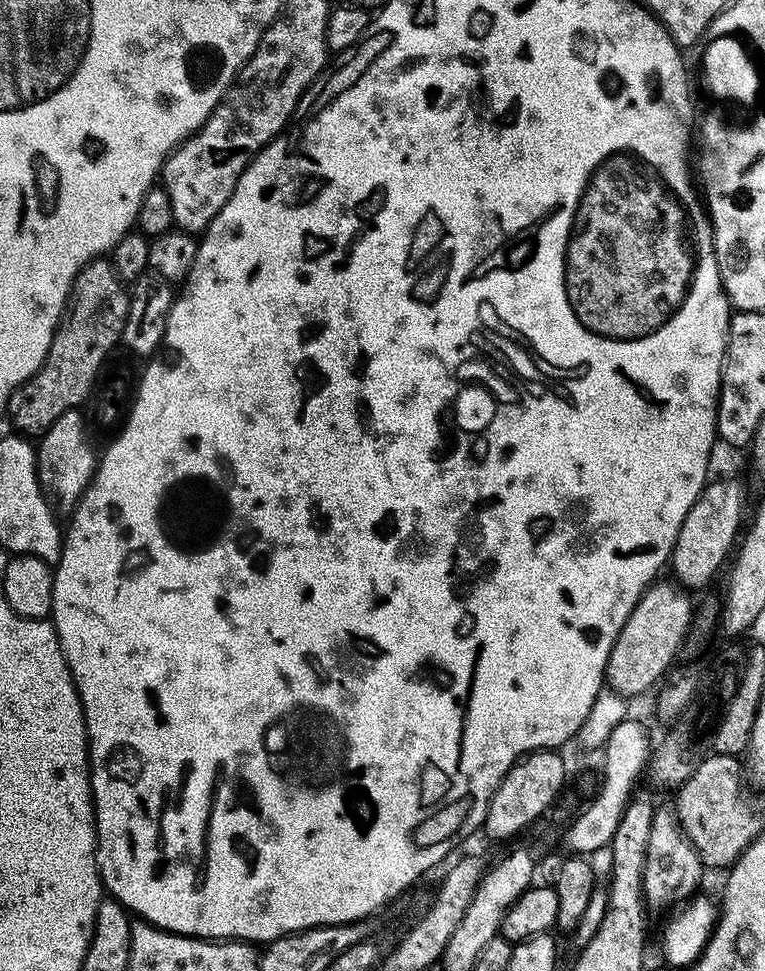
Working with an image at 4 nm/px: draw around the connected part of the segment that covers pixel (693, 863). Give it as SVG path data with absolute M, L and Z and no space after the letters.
M662 806L656 808L654 818L650 822L650 835L646 842L646 866L644 867L644 902L645 905L652 905L660 908L666 904L679 905L687 898L693 897L700 889L700 883L704 880L706 869L704 864L698 858L698 850L694 850L694 846L688 840L687 832L682 830L682 826L676 817L675 807Z

